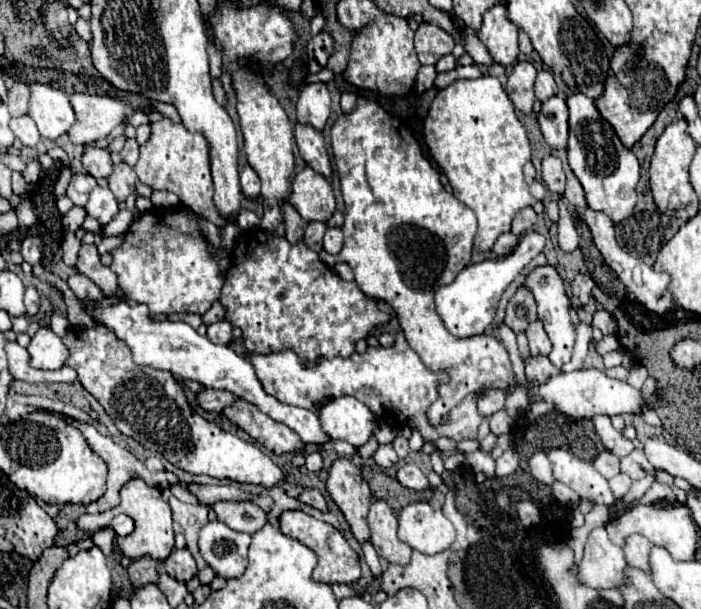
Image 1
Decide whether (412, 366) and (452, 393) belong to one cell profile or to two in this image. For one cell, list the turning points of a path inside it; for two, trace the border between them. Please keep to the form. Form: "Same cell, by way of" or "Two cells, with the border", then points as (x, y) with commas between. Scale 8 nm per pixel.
Two cells, with the border (410, 347), (418, 353), (422, 361), (430, 369), (437, 372), (446, 372), (449, 375), (449, 382), (439, 388), (439, 399), (432, 403)

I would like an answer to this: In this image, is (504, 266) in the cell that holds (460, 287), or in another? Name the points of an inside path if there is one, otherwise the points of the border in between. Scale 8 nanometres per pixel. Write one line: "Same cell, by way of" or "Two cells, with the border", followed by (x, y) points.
Same cell, by way of (484, 279)

